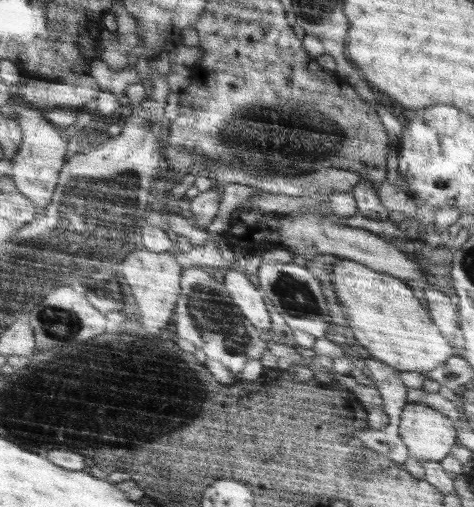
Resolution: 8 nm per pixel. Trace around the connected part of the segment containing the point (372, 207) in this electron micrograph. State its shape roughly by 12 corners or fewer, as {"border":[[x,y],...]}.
{"border":[[364,178],[354,185],[357,214],[388,219],[380,204],[378,178]]}

